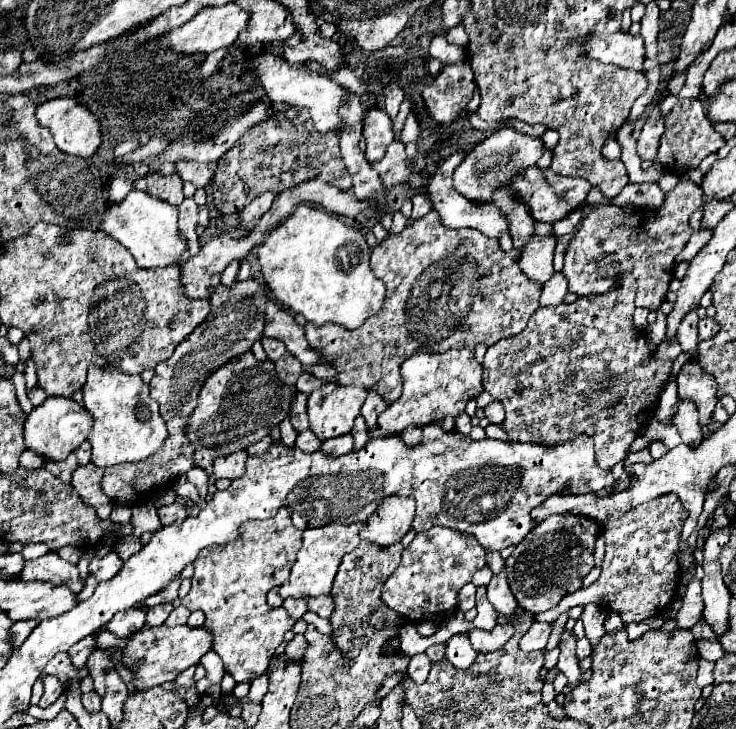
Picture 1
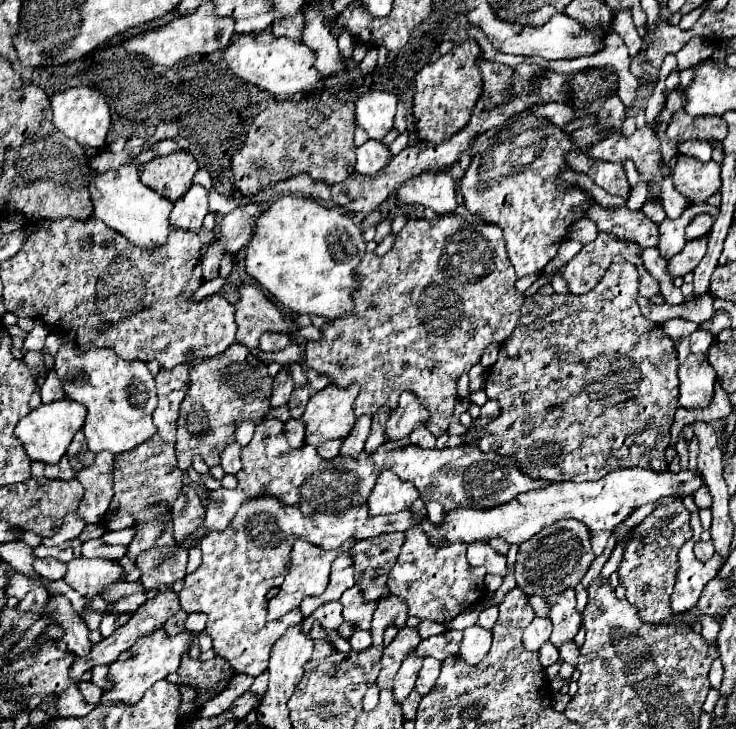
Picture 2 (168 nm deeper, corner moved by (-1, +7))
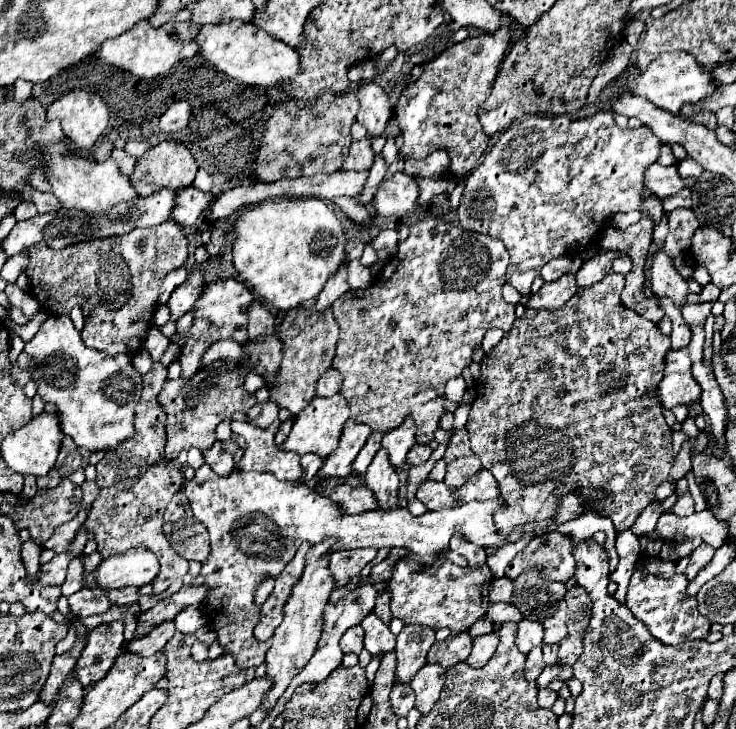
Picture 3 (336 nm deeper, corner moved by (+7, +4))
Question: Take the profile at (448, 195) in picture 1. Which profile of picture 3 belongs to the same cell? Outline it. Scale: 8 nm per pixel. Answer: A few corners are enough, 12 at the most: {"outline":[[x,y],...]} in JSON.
{"outline":[[395,173],[373,197],[383,217],[417,207],[417,179]]}

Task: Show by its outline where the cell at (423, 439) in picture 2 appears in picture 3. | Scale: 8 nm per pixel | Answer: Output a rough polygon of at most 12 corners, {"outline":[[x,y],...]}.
{"outline":[[413,445],[407,463],[417,465],[429,459],[429,445]]}

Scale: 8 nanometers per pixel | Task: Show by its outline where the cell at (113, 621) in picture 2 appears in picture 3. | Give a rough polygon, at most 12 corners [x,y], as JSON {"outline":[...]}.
{"outline":[[123,623],[89,633],[75,667],[85,689],[107,675],[121,653]]}

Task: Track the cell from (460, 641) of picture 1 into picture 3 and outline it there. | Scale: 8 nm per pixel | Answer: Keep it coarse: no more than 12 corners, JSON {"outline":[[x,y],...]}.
{"outline":[[497,633],[473,639],[467,663],[483,667],[499,643]]}

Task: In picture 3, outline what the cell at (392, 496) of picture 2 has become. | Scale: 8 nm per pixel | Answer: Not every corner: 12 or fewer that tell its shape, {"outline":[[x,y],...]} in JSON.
{"outline":[[385,449],[377,451],[363,481],[379,511],[399,507],[399,477]]}

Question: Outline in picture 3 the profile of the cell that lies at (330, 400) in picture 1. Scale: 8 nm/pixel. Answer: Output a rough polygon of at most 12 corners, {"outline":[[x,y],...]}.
{"outline":[[341,393],[313,397],[281,449],[327,457],[349,419]]}

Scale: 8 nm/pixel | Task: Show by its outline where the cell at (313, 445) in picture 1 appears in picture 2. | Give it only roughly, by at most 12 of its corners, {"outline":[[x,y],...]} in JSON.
{"outline":[[301,420],[285,422],[285,436],[293,448],[303,446],[305,426]]}

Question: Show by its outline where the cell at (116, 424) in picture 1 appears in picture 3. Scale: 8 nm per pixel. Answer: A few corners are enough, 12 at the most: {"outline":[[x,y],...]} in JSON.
{"outline":[[55,315],[25,345],[39,397],[79,447],[135,435],[127,355]]}

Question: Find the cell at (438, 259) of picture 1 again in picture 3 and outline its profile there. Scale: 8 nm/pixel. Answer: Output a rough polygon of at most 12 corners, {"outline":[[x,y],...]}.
{"outline":[[415,223],[333,303],[351,419],[413,415],[511,329],[503,241]]}

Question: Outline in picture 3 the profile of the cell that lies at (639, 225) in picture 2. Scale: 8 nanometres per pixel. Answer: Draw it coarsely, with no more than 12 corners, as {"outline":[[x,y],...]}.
{"outline":[[657,247],[651,259],[651,289],[681,307],[687,281],[673,259]]}

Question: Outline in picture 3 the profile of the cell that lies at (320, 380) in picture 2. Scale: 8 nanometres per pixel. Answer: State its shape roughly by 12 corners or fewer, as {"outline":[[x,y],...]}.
{"outline":[[327,369],[319,379],[317,395],[329,397],[341,389],[341,373]]}

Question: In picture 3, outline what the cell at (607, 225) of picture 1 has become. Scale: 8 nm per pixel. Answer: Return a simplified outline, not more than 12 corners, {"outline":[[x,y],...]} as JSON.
{"outline":[[575,273],[543,285],[531,309],[559,309],[577,293]]}

